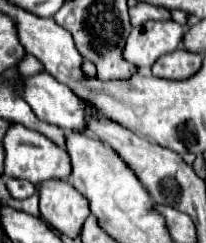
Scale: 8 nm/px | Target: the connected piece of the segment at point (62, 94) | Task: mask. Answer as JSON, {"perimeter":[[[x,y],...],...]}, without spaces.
{"perimeter":[[[45,70],[23,80],[23,100],[37,118],[49,124],[67,130],[87,130],[83,102]]]}

